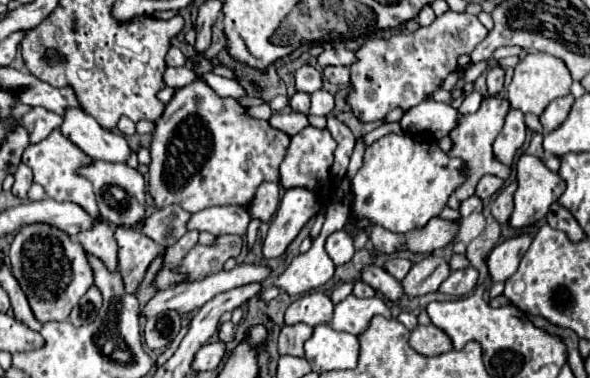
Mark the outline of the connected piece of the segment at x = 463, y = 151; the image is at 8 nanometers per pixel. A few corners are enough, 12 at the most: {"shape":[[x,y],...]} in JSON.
{"shape":[[487,97],[477,113],[459,117],[449,155],[463,161],[467,179],[449,207],[475,193],[483,175],[509,177],[493,159],[509,101]]}

